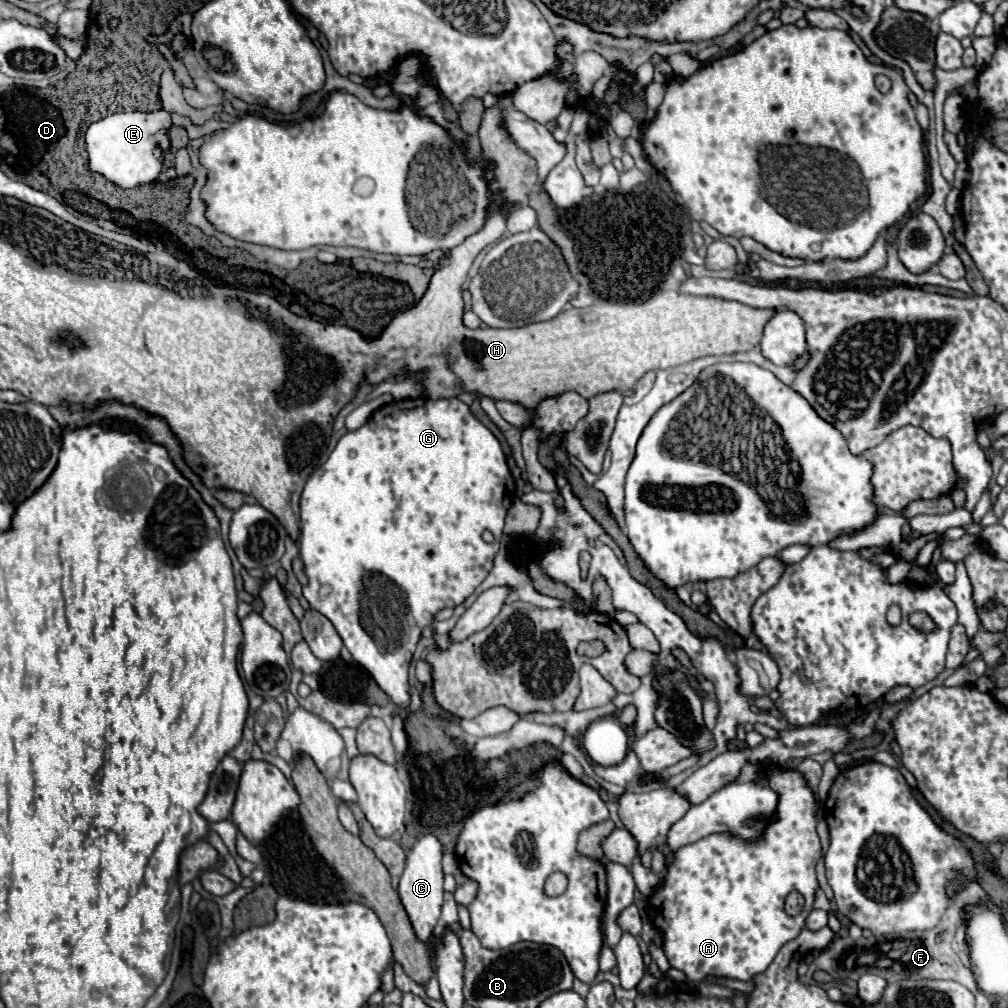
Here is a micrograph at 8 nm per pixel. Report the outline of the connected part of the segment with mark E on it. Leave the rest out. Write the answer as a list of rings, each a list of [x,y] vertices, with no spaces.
[[[162,109],[148,113],[140,111],[114,113],[92,123],[86,131],[88,169],[124,189],[156,181],[162,169],[162,159],[156,159],[152,149],[156,143],[162,145],[164,151],[170,149],[168,139],[170,127],[172,127],[170,113]]]

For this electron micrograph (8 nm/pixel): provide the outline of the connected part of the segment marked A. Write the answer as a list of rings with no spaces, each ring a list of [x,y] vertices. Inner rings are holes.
[[[772,767],[770,785],[780,795],[778,813],[758,841],[746,843],[738,837],[720,833],[680,847],[674,865],[668,869],[666,881],[660,891],[650,897],[650,917],[664,933],[664,953],[668,963],[684,971],[690,981],[702,981],[706,975],[750,981],[754,975],[766,971],[778,949],[804,929],[804,919],[812,911],[814,891],[818,887],[816,863],[822,855],[816,833],[820,821],[818,805],[806,779],[796,771]],[[794,889],[804,897],[804,909],[796,917],[784,913],[784,899]]]

